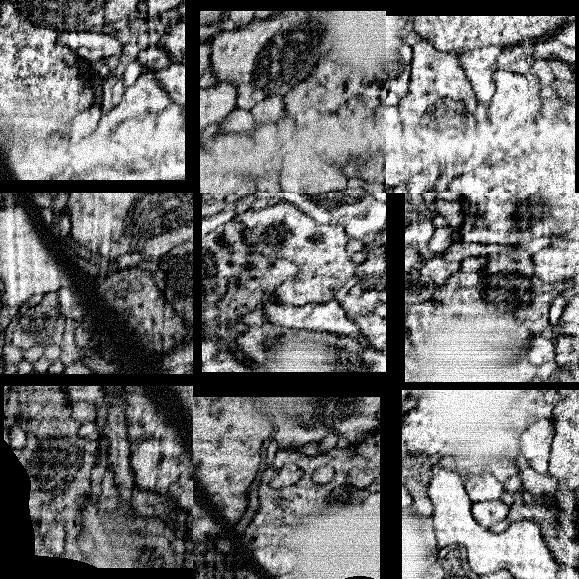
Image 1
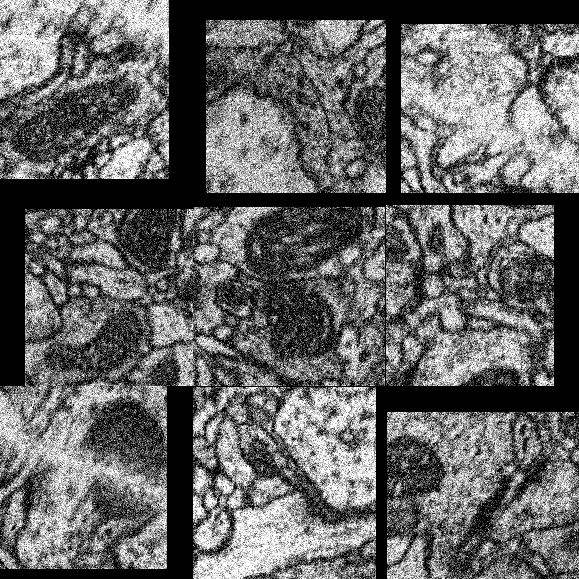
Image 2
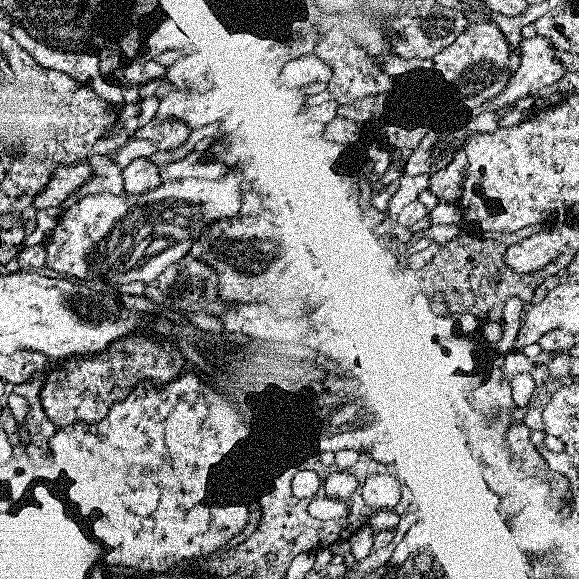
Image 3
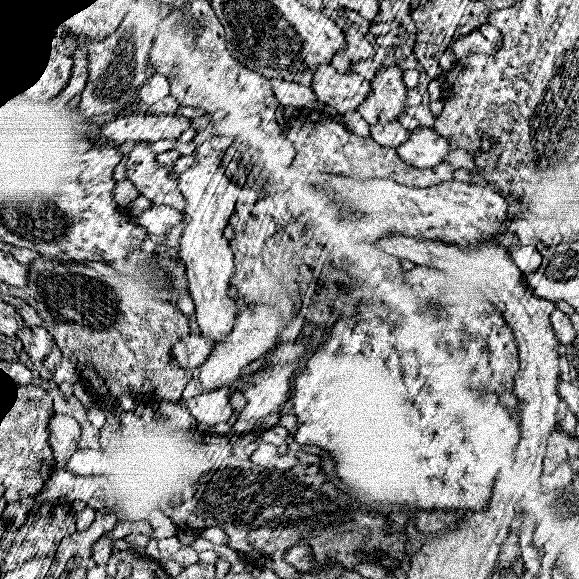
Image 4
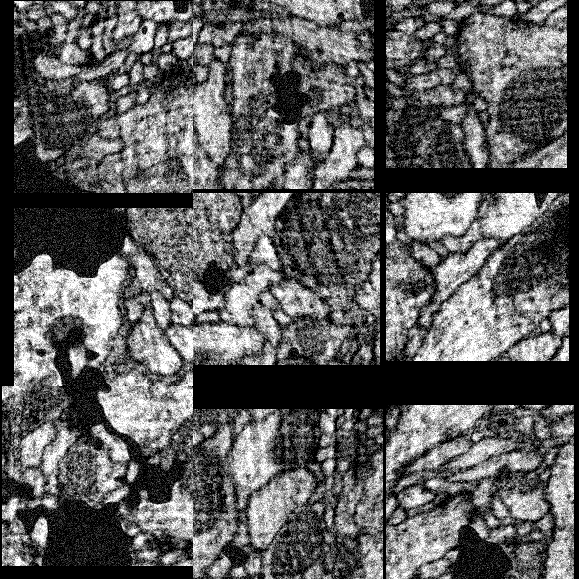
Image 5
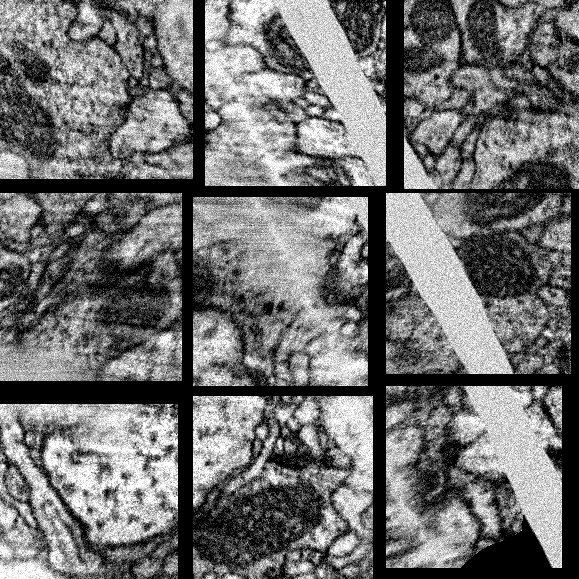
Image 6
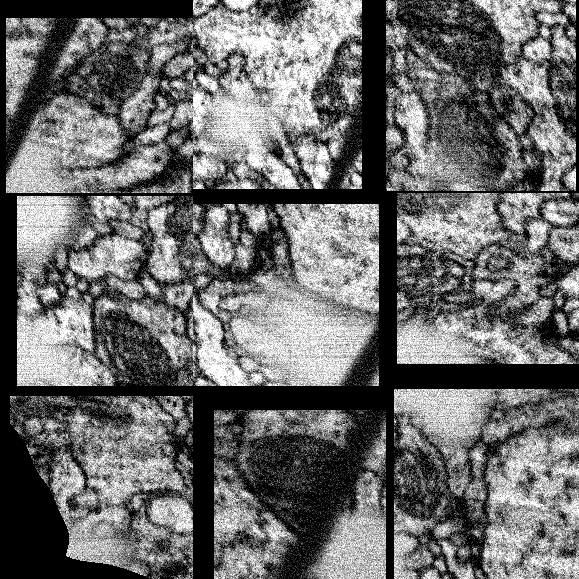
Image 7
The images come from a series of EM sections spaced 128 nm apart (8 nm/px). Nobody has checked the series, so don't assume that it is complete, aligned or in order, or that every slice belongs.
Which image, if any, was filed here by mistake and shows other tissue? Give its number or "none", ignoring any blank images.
5

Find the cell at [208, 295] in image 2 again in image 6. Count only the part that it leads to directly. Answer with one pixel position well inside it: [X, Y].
[352, 274]

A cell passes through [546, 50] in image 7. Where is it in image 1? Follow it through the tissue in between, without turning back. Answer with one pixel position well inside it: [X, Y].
[416, 235]

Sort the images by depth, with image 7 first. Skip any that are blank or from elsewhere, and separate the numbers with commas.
7, 2, 6, 4, 1, 3

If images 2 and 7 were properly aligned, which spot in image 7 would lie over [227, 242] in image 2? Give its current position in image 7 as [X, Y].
[516, 33]

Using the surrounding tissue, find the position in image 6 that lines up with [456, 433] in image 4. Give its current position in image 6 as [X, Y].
[101, 486]

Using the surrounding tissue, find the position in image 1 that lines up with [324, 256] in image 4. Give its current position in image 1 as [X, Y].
[243, 268]

